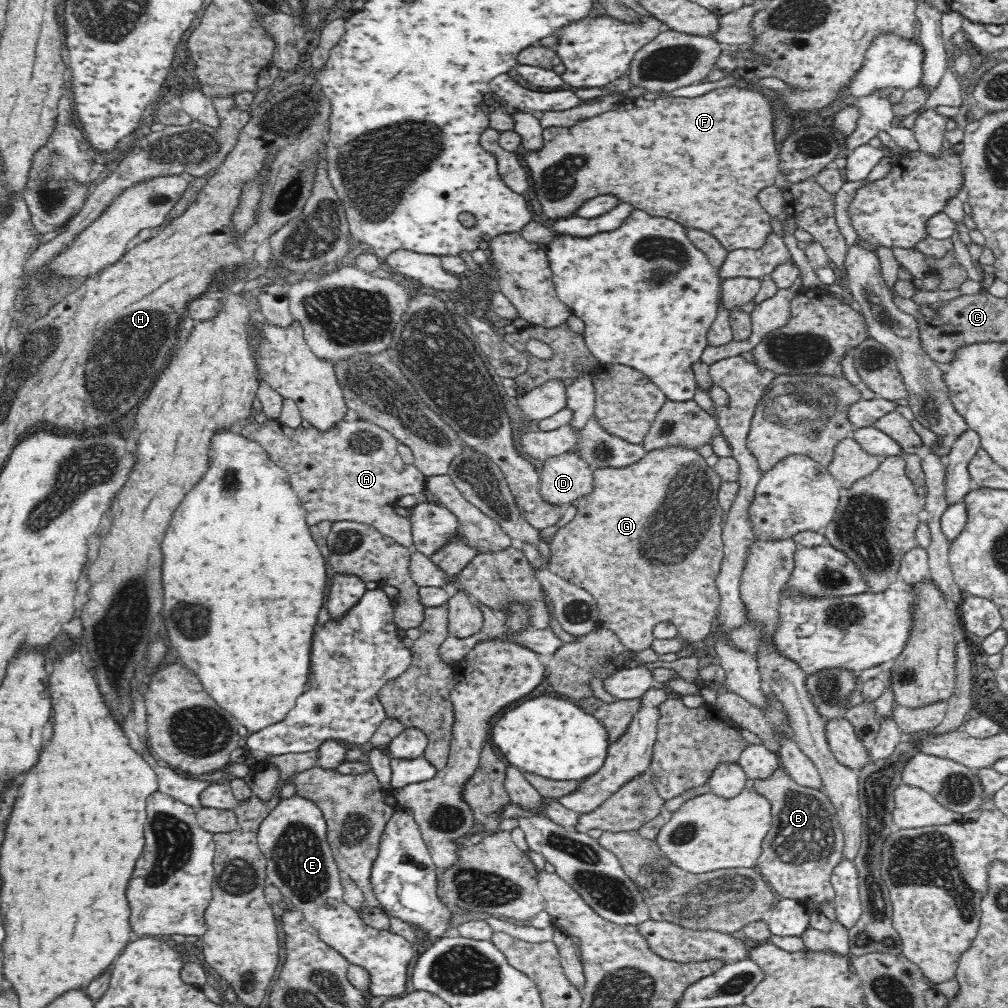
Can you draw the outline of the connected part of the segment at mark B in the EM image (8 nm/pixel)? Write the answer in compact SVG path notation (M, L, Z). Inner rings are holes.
M783 767L772 774L770 780L756 780L753 789L770 803L772 824L768 834L762 840L762 852L756 860L755 868L760 872L775 894L784 899L800 901L809 913L820 913L821 905L834 902L835 892L832 888L832 871L843 860L844 835L837 817L836 808L825 792L798 784Z

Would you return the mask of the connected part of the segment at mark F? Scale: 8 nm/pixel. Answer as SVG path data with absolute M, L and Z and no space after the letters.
M736 84L724 88L715 88L694 98L686 97L660 97L656 100L646 100L644 97L630 97L624 101L624 104L612 110L603 112L598 116L587 118L577 122L570 128L550 127L543 129L544 145L542 149L527 150L526 154L520 156L530 168L532 177L532 190L535 198L538 199L544 214L550 220L566 219L576 215L576 212L586 204L587 200L600 195L612 195L620 199L621 202L627 202L634 209L649 213L650 216L665 217L677 221L685 228L696 228L709 232L718 239L718 242L728 251L738 249L758 249L766 236L772 231L770 225L771 215L759 204L757 195L764 188L774 185L775 179L779 174L780 154L776 150L774 141L774 96L770 92L760 92L754 88L740 88Z

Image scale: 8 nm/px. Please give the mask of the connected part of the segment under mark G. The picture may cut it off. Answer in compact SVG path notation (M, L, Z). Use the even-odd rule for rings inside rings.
M670 447L664 450L653 450L646 453L642 460L631 464L626 468L601 468L593 472L594 486L592 492L578 499L576 502L577 512L573 519L554 534L549 548L551 560L547 564L554 574L566 579L566 581L587 590L596 599L598 607L598 628L610 629L618 636L622 645L631 652L642 652L648 649L655 640L653 628L659 623L672 623L677 627L679 638L693 647L705 641L708 634L712 632L712 622L716 617L716 608L720 603L720 595L716 588L716 577L720 570L724 556L722 542L722 510L718 502L718 490L722 480L714 468L706 464L698 451L682 449L682 447Z

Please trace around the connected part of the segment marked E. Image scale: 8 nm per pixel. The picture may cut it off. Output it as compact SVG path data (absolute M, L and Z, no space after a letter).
M296 795L280 800L260 823L257 843L266 857L268 883L277 886L292 906L303 912L322 941L370 973L369 994L385 999L402 996L408 968L418 956L416 950L412 942L390 929L366 925L359 910L352 909L343 899L342 872L328 844L326 819L318 806Z

